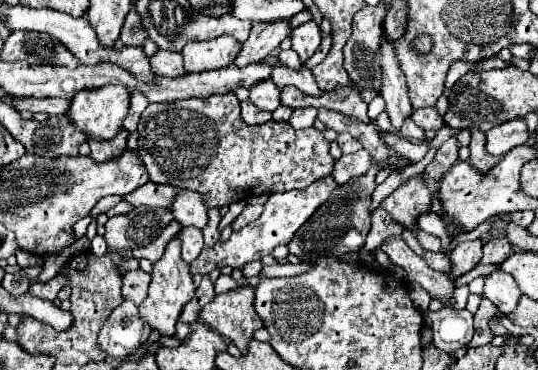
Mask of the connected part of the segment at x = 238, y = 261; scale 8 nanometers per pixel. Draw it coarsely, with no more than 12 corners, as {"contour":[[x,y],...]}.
{"contour":[[338,183],[268,195],[266,211],[226,243],[202,249],[190,273],[246,263],[288,245]]}

